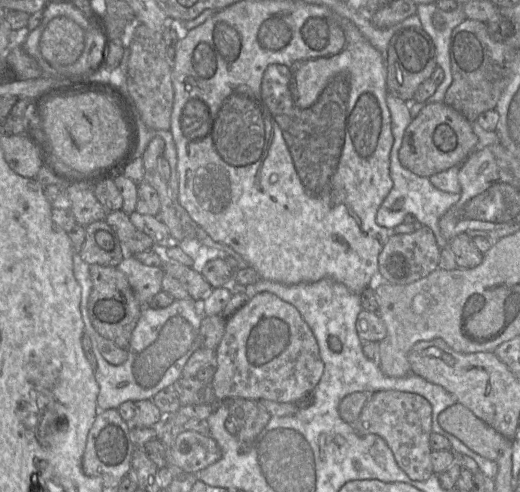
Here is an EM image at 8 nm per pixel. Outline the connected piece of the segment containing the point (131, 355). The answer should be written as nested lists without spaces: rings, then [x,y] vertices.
[[[75,253],[73,256],[73,273],[81,287],[80,312],[84,332],[91,339],[91,347],[97,361],[94,375],[99,385],[97,397],[99,411],[118,409],[126,401],[153,399],[155,394],[166,387],[172,387],[182,377],[187,361],[196,350],[201,348],[200,326],[203,315],[197,307],[197,302],[192,298],[186,298],[174,300],[169,306],[159,309],[144,306],[131,335],[126,361],[121,365],[111,365],[97,348],[99,334],[93,328],[88,313],[88,300],[92,289],[90,265],[78,254]]]

